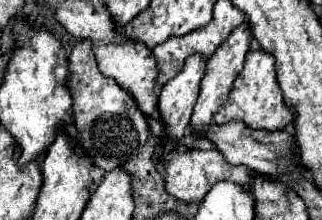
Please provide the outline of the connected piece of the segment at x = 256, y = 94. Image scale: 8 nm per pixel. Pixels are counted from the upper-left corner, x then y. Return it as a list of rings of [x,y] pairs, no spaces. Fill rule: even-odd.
[[[249,50],[245,56],[245,68],[233,82],[227,102],[215,114],[215,124],[225,124],[231,120],[241,120],[251,128],[265,128],[265,130],[283,130],[295,120],[295,112],[285,104],[283,92],[277,84],[275,74],[275,58],[269,56],[265,50]]]

